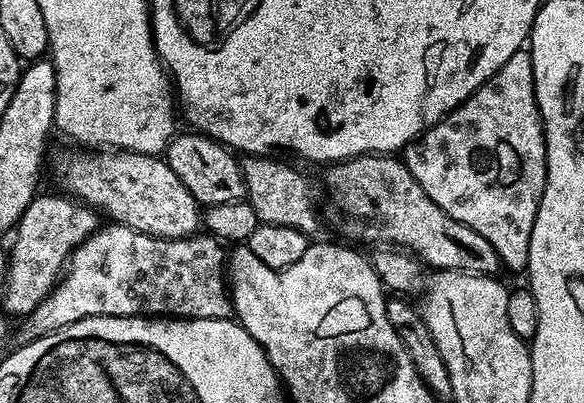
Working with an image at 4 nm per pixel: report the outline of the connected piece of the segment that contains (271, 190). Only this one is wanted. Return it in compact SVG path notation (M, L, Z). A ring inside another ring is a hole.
M248 155L242 160L246 202L253 205L260 223L289 225L289 229L303 231L308 237L314 236L314 231L319 227L314 185L309 176L302 175L297 168L275 158L271 155Z

